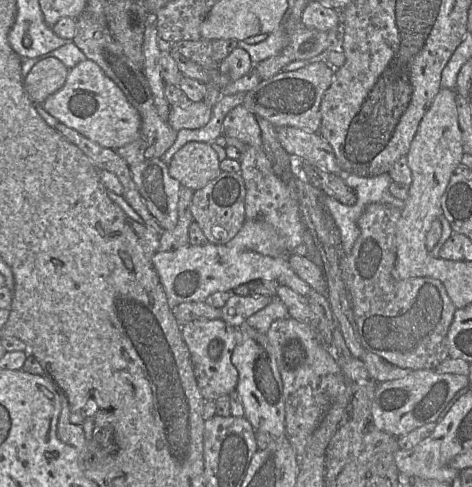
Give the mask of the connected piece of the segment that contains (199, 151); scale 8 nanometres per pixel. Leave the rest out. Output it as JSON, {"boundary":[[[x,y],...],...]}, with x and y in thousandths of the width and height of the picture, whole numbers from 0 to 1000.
{"boundary":[[[407,290],[369,316],[356,349],[383,382],[415,392],[464,361],[464,337],[462,318],[445,296]]]}

